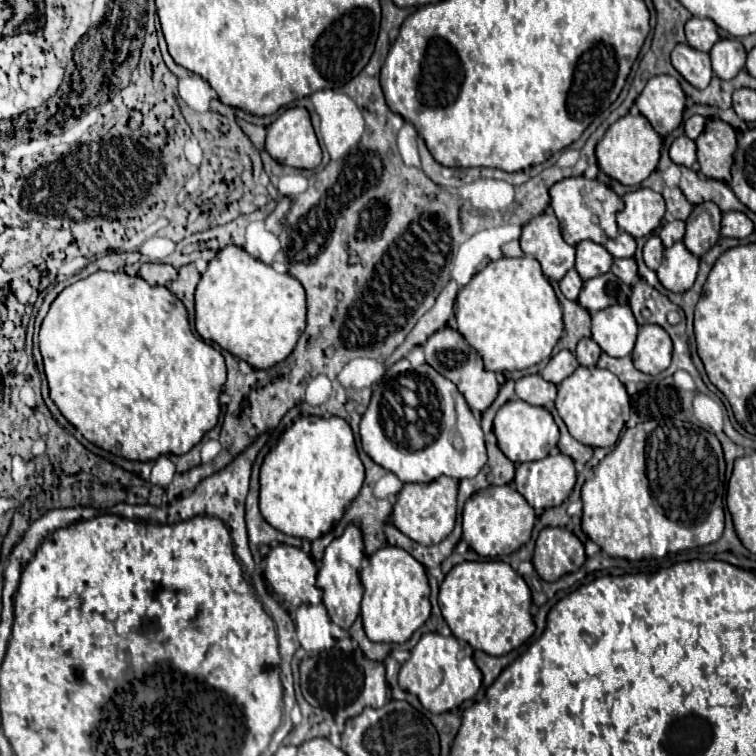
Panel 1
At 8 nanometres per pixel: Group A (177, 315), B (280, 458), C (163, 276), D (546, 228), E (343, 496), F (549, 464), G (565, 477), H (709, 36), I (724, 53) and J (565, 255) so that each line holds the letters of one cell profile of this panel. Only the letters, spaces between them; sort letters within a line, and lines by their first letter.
A
B E
C
D J
F G
H
I

